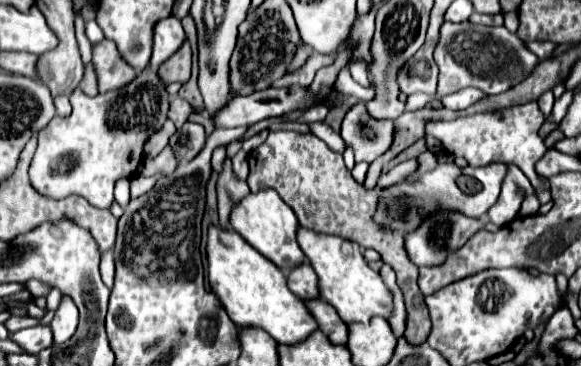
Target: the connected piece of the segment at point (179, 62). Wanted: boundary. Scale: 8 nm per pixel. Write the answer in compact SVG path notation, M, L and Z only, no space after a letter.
M189 40L183 42L183 46L159 66L159 76L171 82L187 82L191 78L191 44Z

